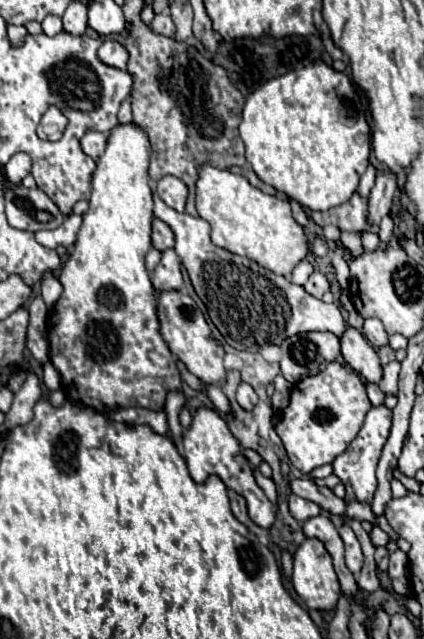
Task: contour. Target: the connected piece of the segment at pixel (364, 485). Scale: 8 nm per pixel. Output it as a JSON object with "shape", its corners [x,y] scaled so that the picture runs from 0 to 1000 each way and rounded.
{"shape":[[[906,632],[896,635],[877,635],[863,648],[858,667],[849,670],[844,682],[835,685],[835,692],[816,701],[811,710],[802,710],[788,723],[788,745],[797,745],[807,751],[807,757],[816,761],[816,811],[825,814],[863,814],[882,820],[882,804],[873,804],[873,779],[882,779],[882,767],[892,764],[892,751],[887,751],[887,729],[892,729],[892,717],[901,710],[901,698],[910,695],[915,676],[920,676],[920,654],[925,654],[925,642],[915,642]]]}

